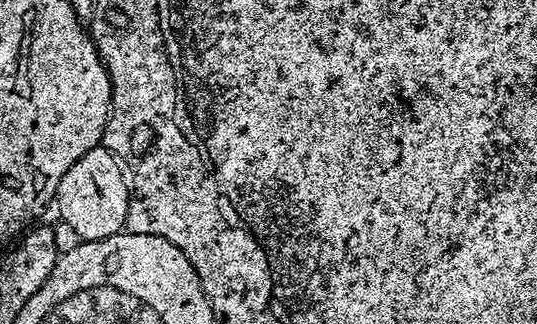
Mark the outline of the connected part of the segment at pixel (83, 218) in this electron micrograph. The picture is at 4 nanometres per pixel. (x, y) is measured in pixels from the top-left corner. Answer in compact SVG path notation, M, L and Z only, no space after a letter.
M97 147L86 151L86 155L62 175L54 205L60 208L59 220L70 223L70 227L78 231L81 241L101 241L125 228L129 196L130 185L120 162L107 149Z

